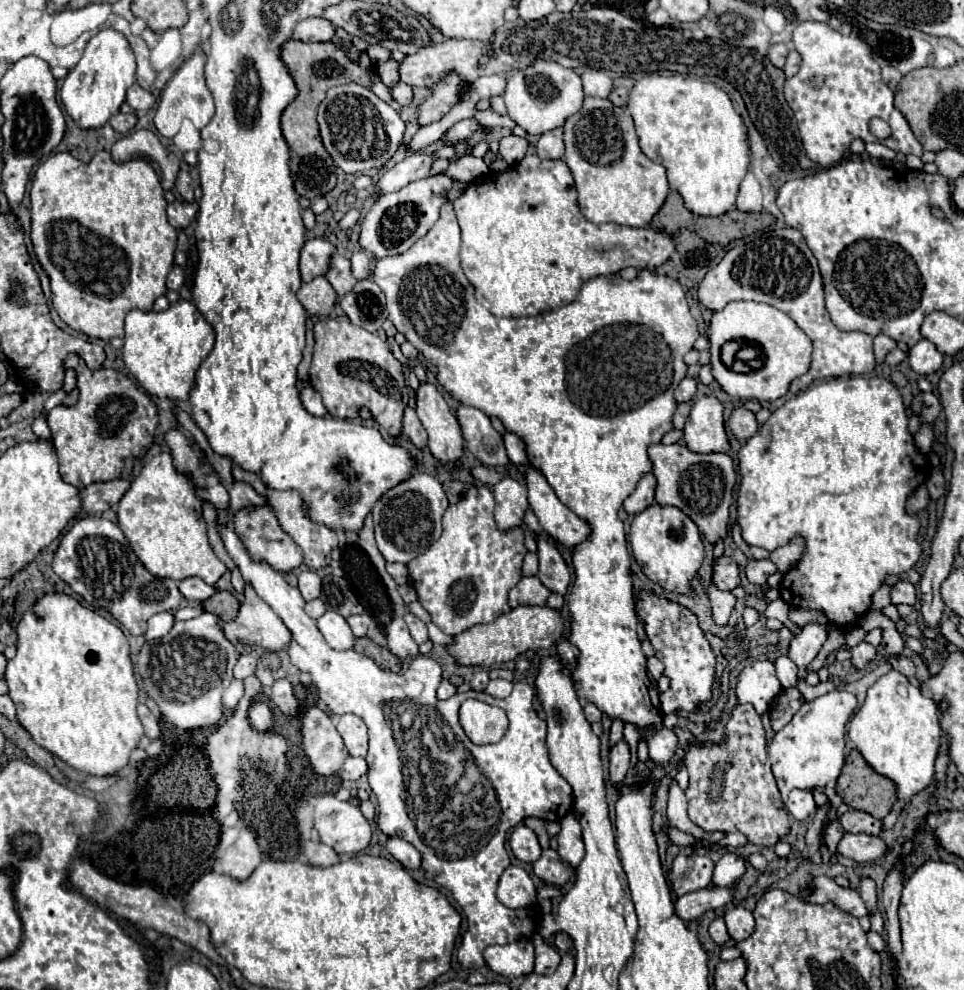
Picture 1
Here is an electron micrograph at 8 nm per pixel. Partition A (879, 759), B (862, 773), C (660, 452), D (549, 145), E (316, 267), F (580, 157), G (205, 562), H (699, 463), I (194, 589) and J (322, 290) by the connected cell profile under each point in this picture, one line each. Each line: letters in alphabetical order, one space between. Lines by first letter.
A
B
C H
D
E
F
G
I
J

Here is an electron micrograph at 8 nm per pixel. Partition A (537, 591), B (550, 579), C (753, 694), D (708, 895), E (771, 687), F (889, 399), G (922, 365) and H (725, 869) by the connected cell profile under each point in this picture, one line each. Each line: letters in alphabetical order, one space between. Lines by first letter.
A
B
C E
D
F
G
H

